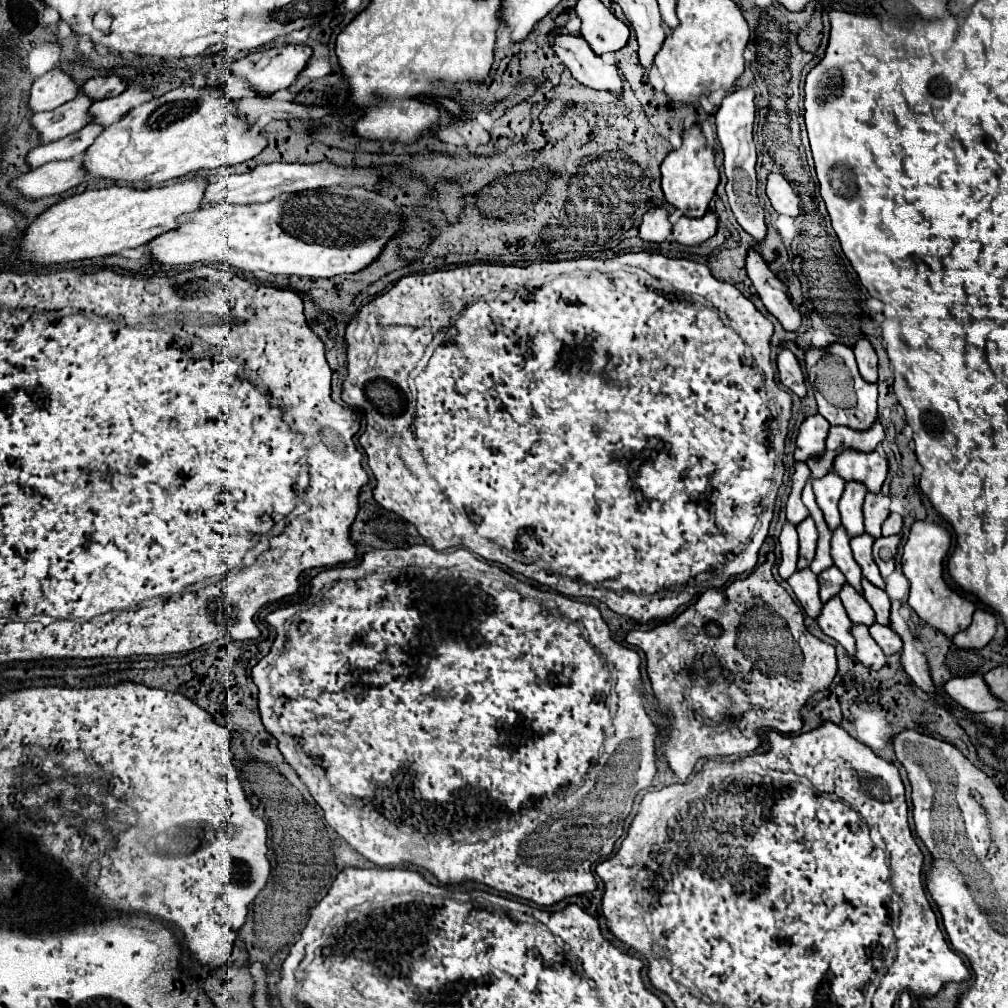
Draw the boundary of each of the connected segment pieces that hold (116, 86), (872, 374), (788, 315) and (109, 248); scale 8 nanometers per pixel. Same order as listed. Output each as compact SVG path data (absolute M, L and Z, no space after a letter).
M106 75L106 77L94 77L90 81L86 81L84 85L84 93L92 95L94 101L98 99L106 99L106 97L116 97L122 91L126 91L128 83L118 77L118 75Z
M862 339L854 347L854 355L856 355L862 379L868 383L876 383L878 381L878 357L876 357L874 347L866 339Z
M756 251L748 253L746 269L766 309L782 323L786 331L798 331L802 325L802 315L792 305L788 297L788 287L768 269L764 259Z
M194 175L180 183L158 185L148 189L112 185L106 189L84 191L46 209L26 231L20 257L36 263L68 263L94 257L116 255L122 249L146 245L152 239L178 229L178 219L204 207L208 179Z

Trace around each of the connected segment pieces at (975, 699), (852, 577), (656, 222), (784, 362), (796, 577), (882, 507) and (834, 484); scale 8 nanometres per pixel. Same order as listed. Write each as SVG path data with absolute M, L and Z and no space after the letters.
M980 675L972 677L956 677L944 685L950 699L954 699L962 709L970 713L984 713L1002 709L1006 703L992 695L988 683Z
M838 529L838 531L832 535L832 559L834 559L834 565L846 575L846 581L848 581L860 595L864 595L864 591L862 591L862 571L860 571L858 563L856 563L854 557L852 557L850 541L848 541L848 535L844 533L844 529Z
M652 207L644 213L642 225L640 225L640 239L648 243L662 243L670 237L672 225L670 225L670 213L662 207Z
M784 349L780 355L778 355L778 375L780 375L780 381L790 389L794 391L798 397L806 397L806 375L804 375L804 369L800 367L798 359L794 357L792 351Z
M804 569L804 571L796 571L790 579L788 579L788 585L792 587L794 595L798 597L804 613L812 619L816 619L822 611L822 601L818 597L818 577L810 571L810 569Z
M868 493L864 499L864 531L874 539L882 537L880 527L884 519L888 519L890 515L888 505L890 505L890 497L884 497L884 495Z
M828 473L828 477L822 477L820 481L812 481L816 503L824 513L826 525L830 531L840 527L840 513L838 513L838 501L844 493L844 481L836 477L836 473Z

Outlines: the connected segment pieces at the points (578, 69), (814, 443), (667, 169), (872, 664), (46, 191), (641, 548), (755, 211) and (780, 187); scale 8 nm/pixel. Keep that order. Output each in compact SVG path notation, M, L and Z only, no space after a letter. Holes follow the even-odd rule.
M560 35L554 41L556 43L552 43L552 47L556 55L580 83L620 97L620 93L624 91L624 83L614 63L608 63L600 55L592 53L590 45L582 37Z
M820 415L808 417L800 425L800 433L798 433L798 439L796 439L794 461L806 463L808 459L818 459L826 449L828 429L830 429L830 425L828 425L828 421L824 421L824 417L820 417Z
M698 125L684 129L680 149L672 149L662 161L662 191L666 201L680 209L684 215L702 217L708 207L714 191L718 187L718 169L714 165L714 149L706 143L706 137Z
M854 625L852 635L856 637L856 657L862 661L862 665L866 665L872 671L880 671L886 665L886 655L880 649L880 645L872 639L872 635L868 633L866 625Z
M68 159L68 161L50 161L44 163L30 173L22 175L12 183L24 197L40 199L48 195L64 193L86 179L86 169L82 159Z
M638 251L638 253L618 255L612 259L580 257L580 259L570 259L570 261L540 261L540 263L532 263L526 267L479 261L458 265L458 267L448 269L448 271L434 271L434 273L424 273L424 275L406 275L388 293L366 303L354 317L350 317L346 321L348 375L342 383L342 401L348 403L350 407L358 407L366 413L366 433L360 437L360 445L366 451L368 467L372 469L372 473L378 481L378 485L374 489L374 499L384 509L394 511L396 515L400 515L408 523L412 523L418 529L418 533L426 539L426 543L432 545L436 551L444 551L450 547L464 547L472 550L472 553L492 561L492 563L500 563L500 565L508 567L510 571L520 573L520 575L524 575L524 577L528 577L540 585L546 585L546 587L550 587L562 595L592 597L592 599L606 603L618 615L626 615L626 617L636 619L640 623L648 623L650 619L664 619L664 617L674 615L680 607L694 601L706 589L720 589L732 575L740 575L744 571L754 569L754 565L758 561L758 551L760 551L764 539L768 537L768 527L770 527L770 521L774 515L776 495L778 495L778 489L782 485L784 441L788 435L788 421L792 417L790 415L792 395L776 385L774 369L770 363L770 337L772 337L772 333L774 333L774 325L754 307L754 303L750 299L746 299L734 285L730 285L726 281L718 281L704 263L696 263L690 259L672 259L672 257L668 259L666 255L656 253L656 251ZM430 343L436 345L436 349L430 355L430 359L426 359L422 355ZM408 379L414 383L412 391L410 391Z
M750 87L738 89L728 95L722 107L716 111L716 125L718 125L718 139L724 149L724 169L726 169L726 193L730 199L732 213L740 227L754 237L756 243L762 243L766 237L766 223L764 223L764 209L758 205L756 193L756 147L752 143L752 125L754 125L754 91Z
M770 173L768 175L768 185L766 185L766 193L770 197L772 207L782 213L782 215L790 215L790 217L798 217L802 213L800 209L800 199L796 195L796 191L792 189L792 185L780 175L780 173Z

